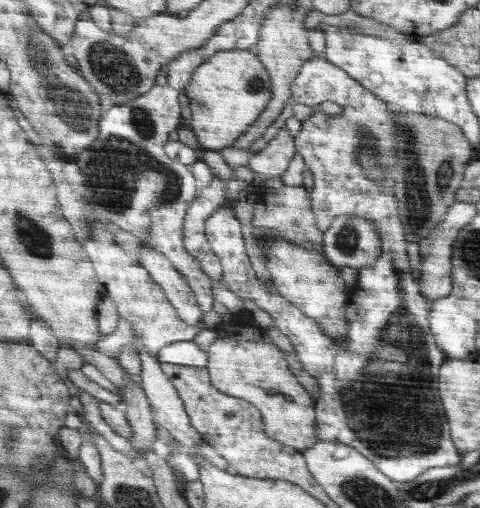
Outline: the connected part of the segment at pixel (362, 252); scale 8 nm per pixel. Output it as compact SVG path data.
M339 215L325 232L324 257L332 266L363 269L382 255L382 240L364 217Z

